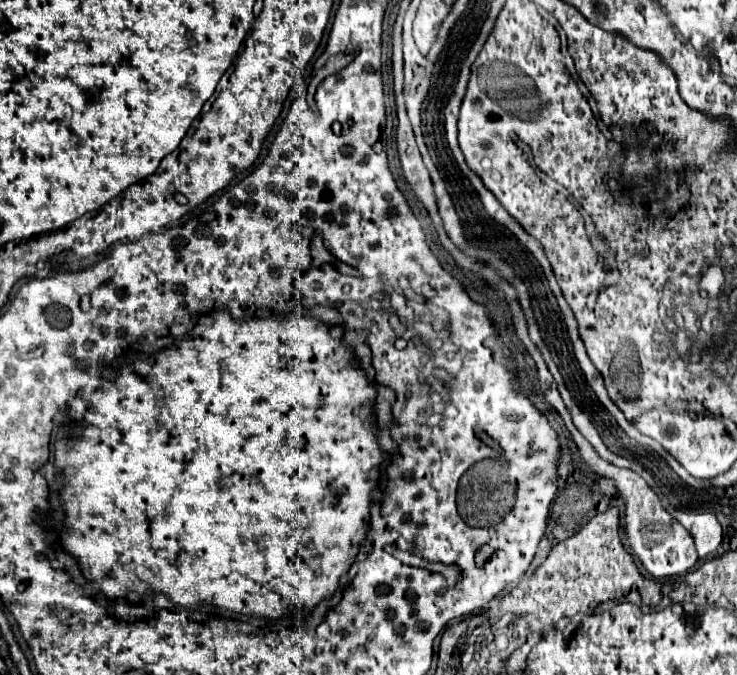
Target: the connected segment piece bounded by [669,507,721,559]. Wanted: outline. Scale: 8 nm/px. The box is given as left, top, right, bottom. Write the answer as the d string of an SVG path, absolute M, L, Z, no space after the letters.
M675 507L669 511L695 539L695 549L699 557L713 553L721 543L721 525L713 513L683 513Z

